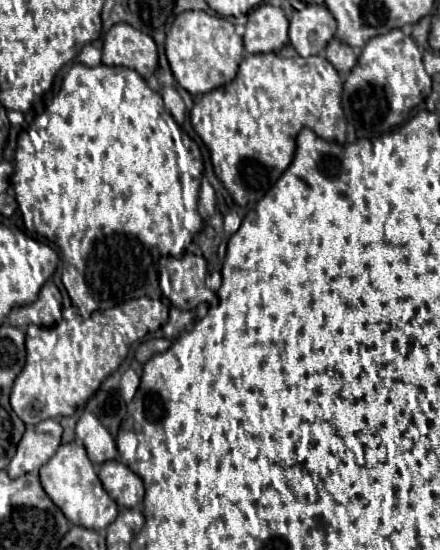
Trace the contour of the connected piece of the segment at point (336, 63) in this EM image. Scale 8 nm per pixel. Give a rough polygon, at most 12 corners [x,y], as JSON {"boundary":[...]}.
{"boundary":[[337,37],[329,41],[325,59],[343,79],[357,63],[355,51]]}

